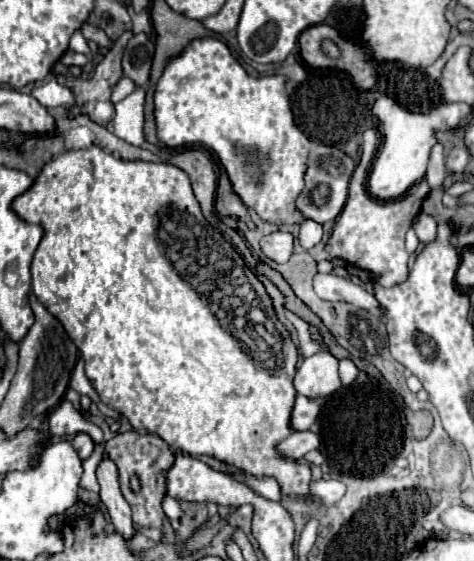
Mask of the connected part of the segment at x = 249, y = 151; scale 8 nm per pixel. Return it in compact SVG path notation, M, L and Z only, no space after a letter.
M216 38L196 40L182 56L176 56L166 66L154 92L154 120L156 134L168 148L202 144L214 150L224 164L236 194L248 208L256 210L262 220L270 224L302 224L298 212L294 212L294 200L298 198L298 192L302 192L310 140L294 124L284 76L252 78L234 60L224 42Z

